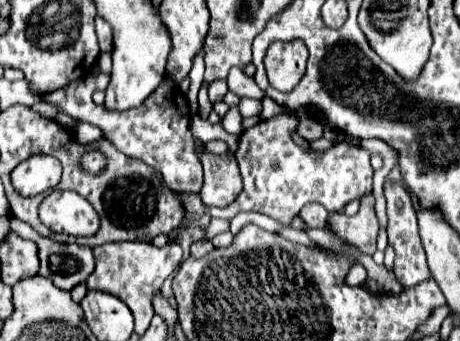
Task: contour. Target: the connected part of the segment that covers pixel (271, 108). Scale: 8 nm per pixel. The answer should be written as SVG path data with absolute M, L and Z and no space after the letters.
M264 97L264 99L262 99L262 105L264 105L264 109L262 109L262 119L266 119L266 117L274 117L274 115L280 113L280 111L288 111L288 109L276 105L276 101L272 101L270 97Z

